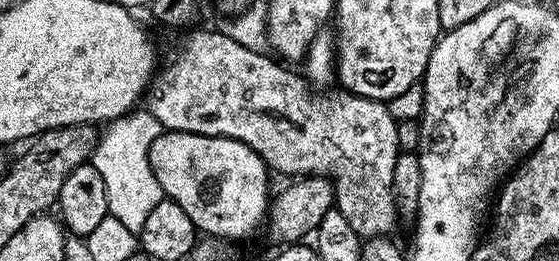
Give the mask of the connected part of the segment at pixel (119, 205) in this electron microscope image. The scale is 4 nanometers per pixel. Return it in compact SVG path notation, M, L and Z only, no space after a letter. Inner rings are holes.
M135 110L119 120L111 120L105 125L94 147L92 163L100 175L104 177L104 187L108 190L108 210L111 216L120 218L128 230L141 233L148 214L160 206L164 199L160 182L152 170L150 147L164 129L162 123L148 110ZM106 128L106 132L105 132Z

